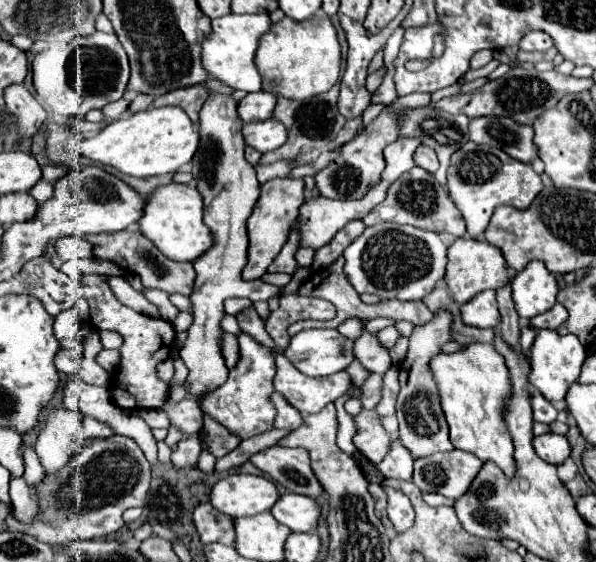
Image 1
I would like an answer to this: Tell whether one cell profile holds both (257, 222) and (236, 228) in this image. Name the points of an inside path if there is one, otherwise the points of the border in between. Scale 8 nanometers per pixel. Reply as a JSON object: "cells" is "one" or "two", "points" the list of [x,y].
{"cells":"two","points":[[261,184],[260,198],[256,201],[252,214],[247,220],[249,247],[247,263],[242,271],[242,277],[245,280],[261,279]]}

